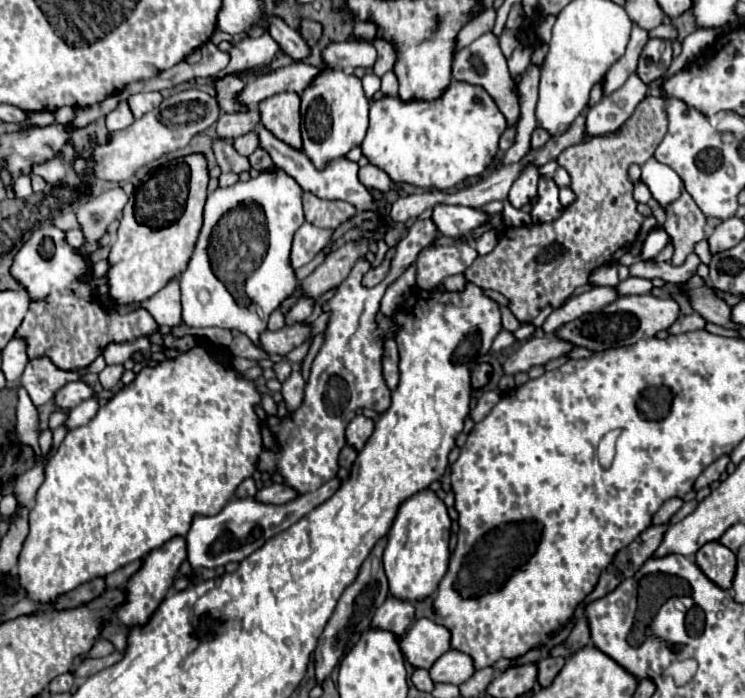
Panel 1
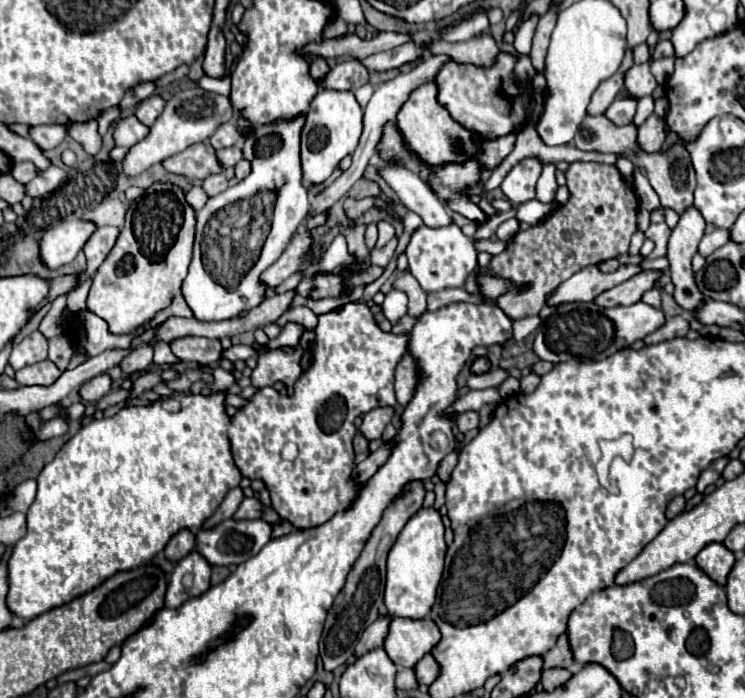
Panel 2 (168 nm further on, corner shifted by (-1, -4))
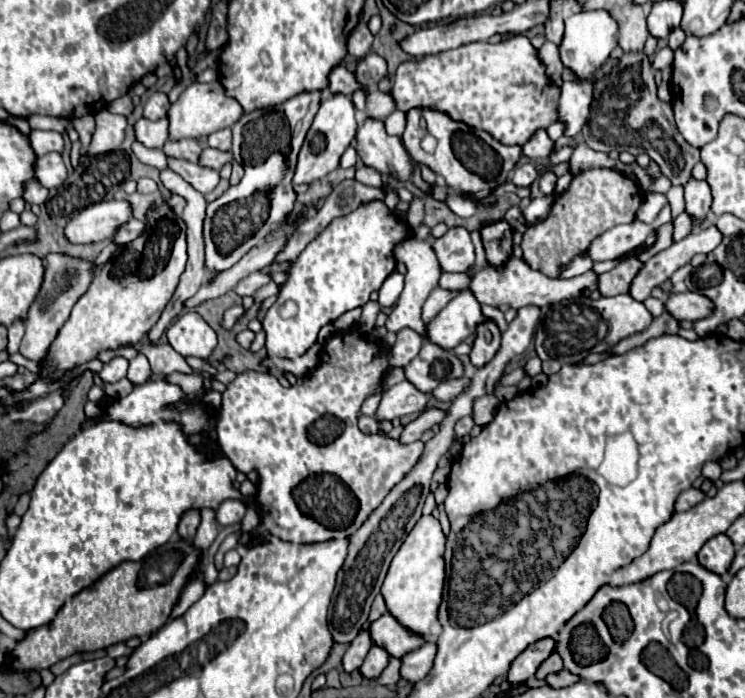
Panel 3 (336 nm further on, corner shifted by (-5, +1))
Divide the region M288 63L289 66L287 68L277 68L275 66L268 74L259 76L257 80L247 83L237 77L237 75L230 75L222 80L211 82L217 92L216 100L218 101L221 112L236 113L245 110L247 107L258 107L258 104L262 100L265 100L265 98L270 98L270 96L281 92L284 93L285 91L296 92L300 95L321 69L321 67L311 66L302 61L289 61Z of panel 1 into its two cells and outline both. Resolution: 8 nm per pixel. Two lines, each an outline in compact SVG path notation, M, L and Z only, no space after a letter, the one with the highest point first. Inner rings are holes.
M302 61L288 63L287 68L275 66L268 74L245 83L243 90L237 94L237 101L247 107L258 107L258 104L265 98L281 92L291 91L300 95L321 69L321 67L311 66Z
M230 75L222 80L211 82L217 92L216 100L218 101L221 112L236 113L243 111L247 106L237 101L237 94L245 87L245 82L237 75Z

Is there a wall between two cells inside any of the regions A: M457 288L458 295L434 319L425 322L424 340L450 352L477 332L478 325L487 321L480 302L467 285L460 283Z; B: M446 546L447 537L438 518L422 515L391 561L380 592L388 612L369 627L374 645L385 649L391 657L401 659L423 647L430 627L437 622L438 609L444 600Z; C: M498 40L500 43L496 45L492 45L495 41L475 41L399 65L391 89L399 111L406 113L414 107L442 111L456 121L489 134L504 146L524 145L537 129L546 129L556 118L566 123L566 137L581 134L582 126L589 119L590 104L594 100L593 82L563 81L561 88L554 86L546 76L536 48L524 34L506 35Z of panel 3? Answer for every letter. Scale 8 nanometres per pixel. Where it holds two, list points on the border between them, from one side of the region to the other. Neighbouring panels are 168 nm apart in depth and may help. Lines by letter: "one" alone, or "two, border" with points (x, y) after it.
A: one
B: two, border (388, 612), (406, 627), (426, 638)
C: two, border (561, 88), (557, 108), (559, 117)

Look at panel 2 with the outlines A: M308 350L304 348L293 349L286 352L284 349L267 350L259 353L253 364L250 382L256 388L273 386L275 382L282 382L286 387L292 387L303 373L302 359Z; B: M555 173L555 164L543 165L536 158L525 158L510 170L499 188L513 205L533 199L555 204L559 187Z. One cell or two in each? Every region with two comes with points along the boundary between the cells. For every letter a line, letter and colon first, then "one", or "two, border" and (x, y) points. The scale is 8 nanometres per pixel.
A: one
B: two, border (543, 165), (534, 187), (535, 198)

